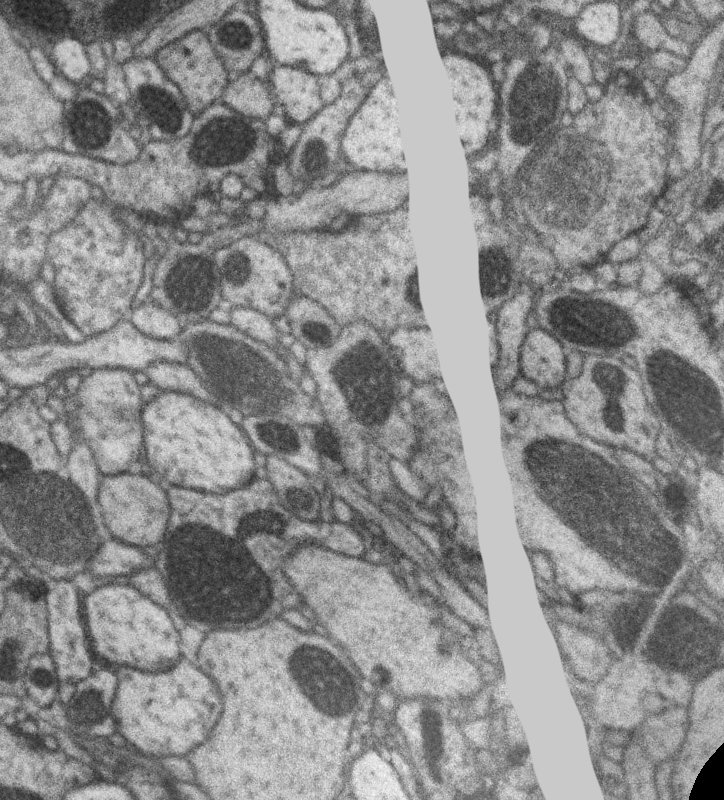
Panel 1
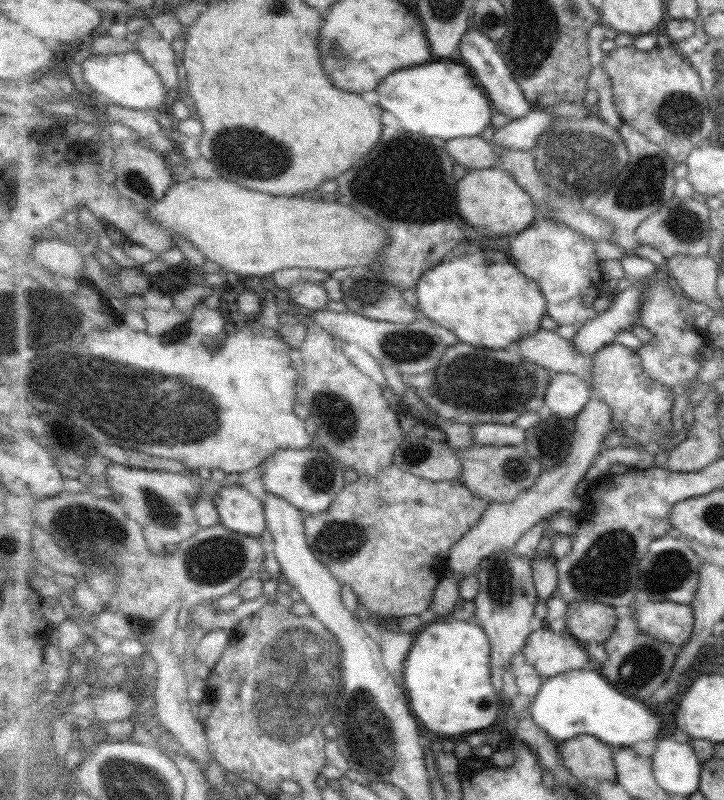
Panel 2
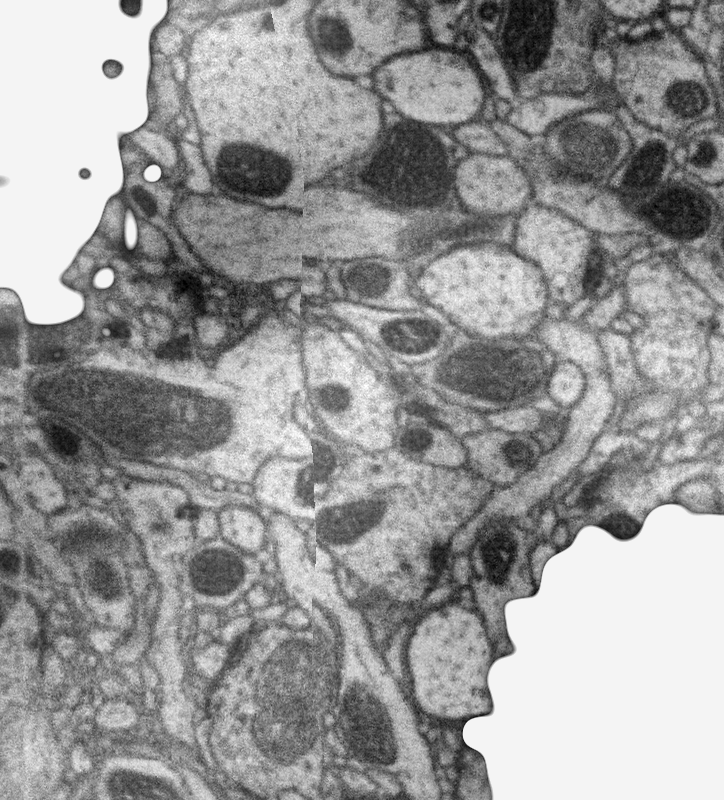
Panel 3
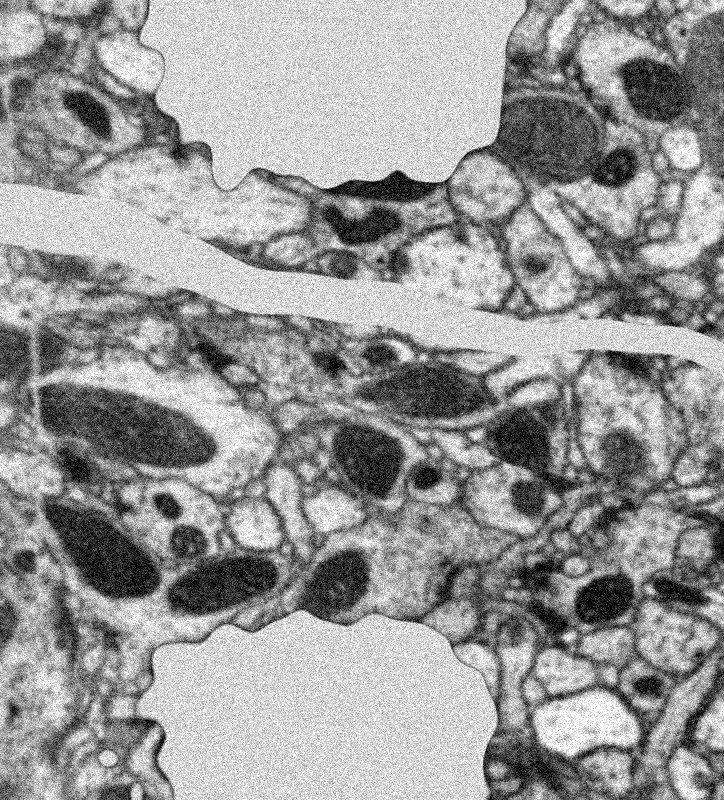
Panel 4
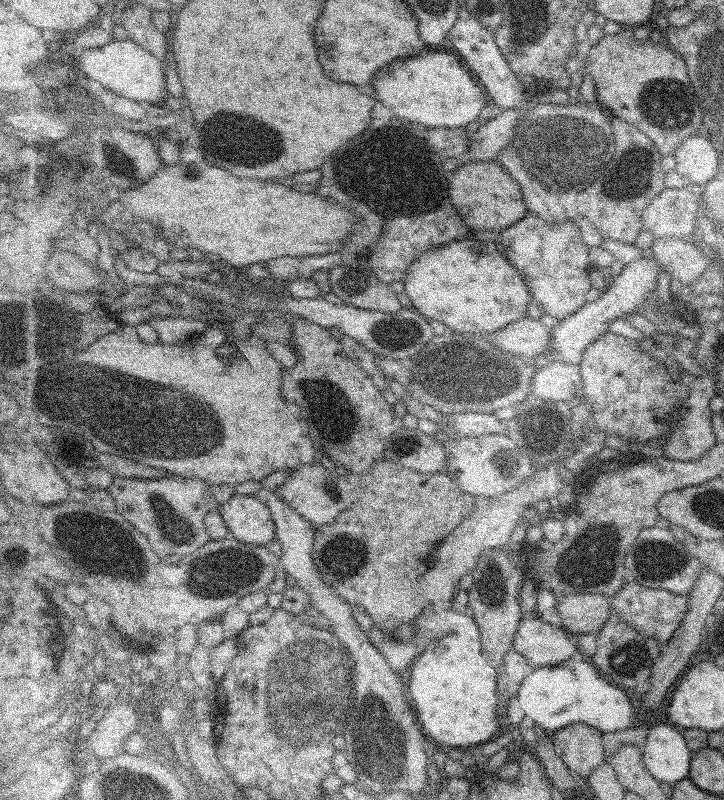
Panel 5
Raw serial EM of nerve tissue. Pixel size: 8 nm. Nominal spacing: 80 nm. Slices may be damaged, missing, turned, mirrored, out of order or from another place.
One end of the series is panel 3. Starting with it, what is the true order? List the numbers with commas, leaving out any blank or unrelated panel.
3, 2, 5, 1, 4

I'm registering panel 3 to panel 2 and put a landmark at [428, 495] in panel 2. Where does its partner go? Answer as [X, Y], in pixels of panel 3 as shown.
[427, 483]

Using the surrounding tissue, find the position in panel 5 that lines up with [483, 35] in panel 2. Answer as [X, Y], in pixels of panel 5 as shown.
[474, 24]

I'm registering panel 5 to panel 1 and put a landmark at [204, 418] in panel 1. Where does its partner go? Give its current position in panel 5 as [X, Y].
[465, 314]

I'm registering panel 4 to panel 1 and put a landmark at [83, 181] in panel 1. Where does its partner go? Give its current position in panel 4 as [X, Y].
[678, 486]

